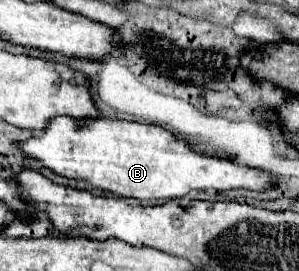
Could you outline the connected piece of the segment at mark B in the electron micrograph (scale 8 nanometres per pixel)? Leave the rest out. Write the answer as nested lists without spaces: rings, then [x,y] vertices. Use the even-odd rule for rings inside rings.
[[[56,116],[38,136],[18,142],[16,146],[22,154],[38,160],[58,176],[88,180],[104,192],[136,200],[172,200],[192,190],[264,190],[272,182],[266,172],[238,168],[228,160],[220,162],[194,152],[184,140],[158,124]]]

